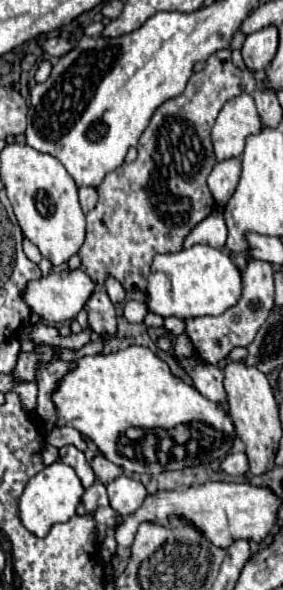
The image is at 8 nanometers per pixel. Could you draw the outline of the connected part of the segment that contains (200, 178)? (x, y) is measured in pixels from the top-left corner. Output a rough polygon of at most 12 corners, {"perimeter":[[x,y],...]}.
{"perimeter":[[232,52],[166,100],[86,214],[82,270],[146,290],[214,210],[210,128]]}

